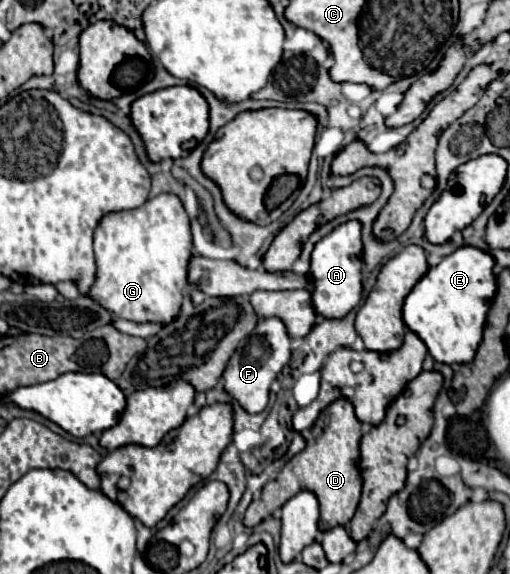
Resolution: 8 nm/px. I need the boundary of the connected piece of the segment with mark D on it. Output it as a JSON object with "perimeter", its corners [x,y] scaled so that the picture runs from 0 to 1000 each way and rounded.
{"perimeter":[[[661,693],[649,707],[641,707],[629,725],[622,728],[618,742],[610,746],[610,763],[602,767],[598,784],[578,791],[555,815],[551,822],[516,847],[512,868],[496,871],[480,892],[476,913],[484,920],[504,916],[520,902],[535,899],[543,885],[551,885],[555,875],[575,868],[586,854],[610,854],[625,878],[629,878],[629,906],[625,920],[649,923],[665,913],[680,913],[708,868],[708,826],[700,819],[704,805],[704,784],[700,774],[708,767],[708,735],[700,732],[692,718],[692,704],[680,693]]]}

